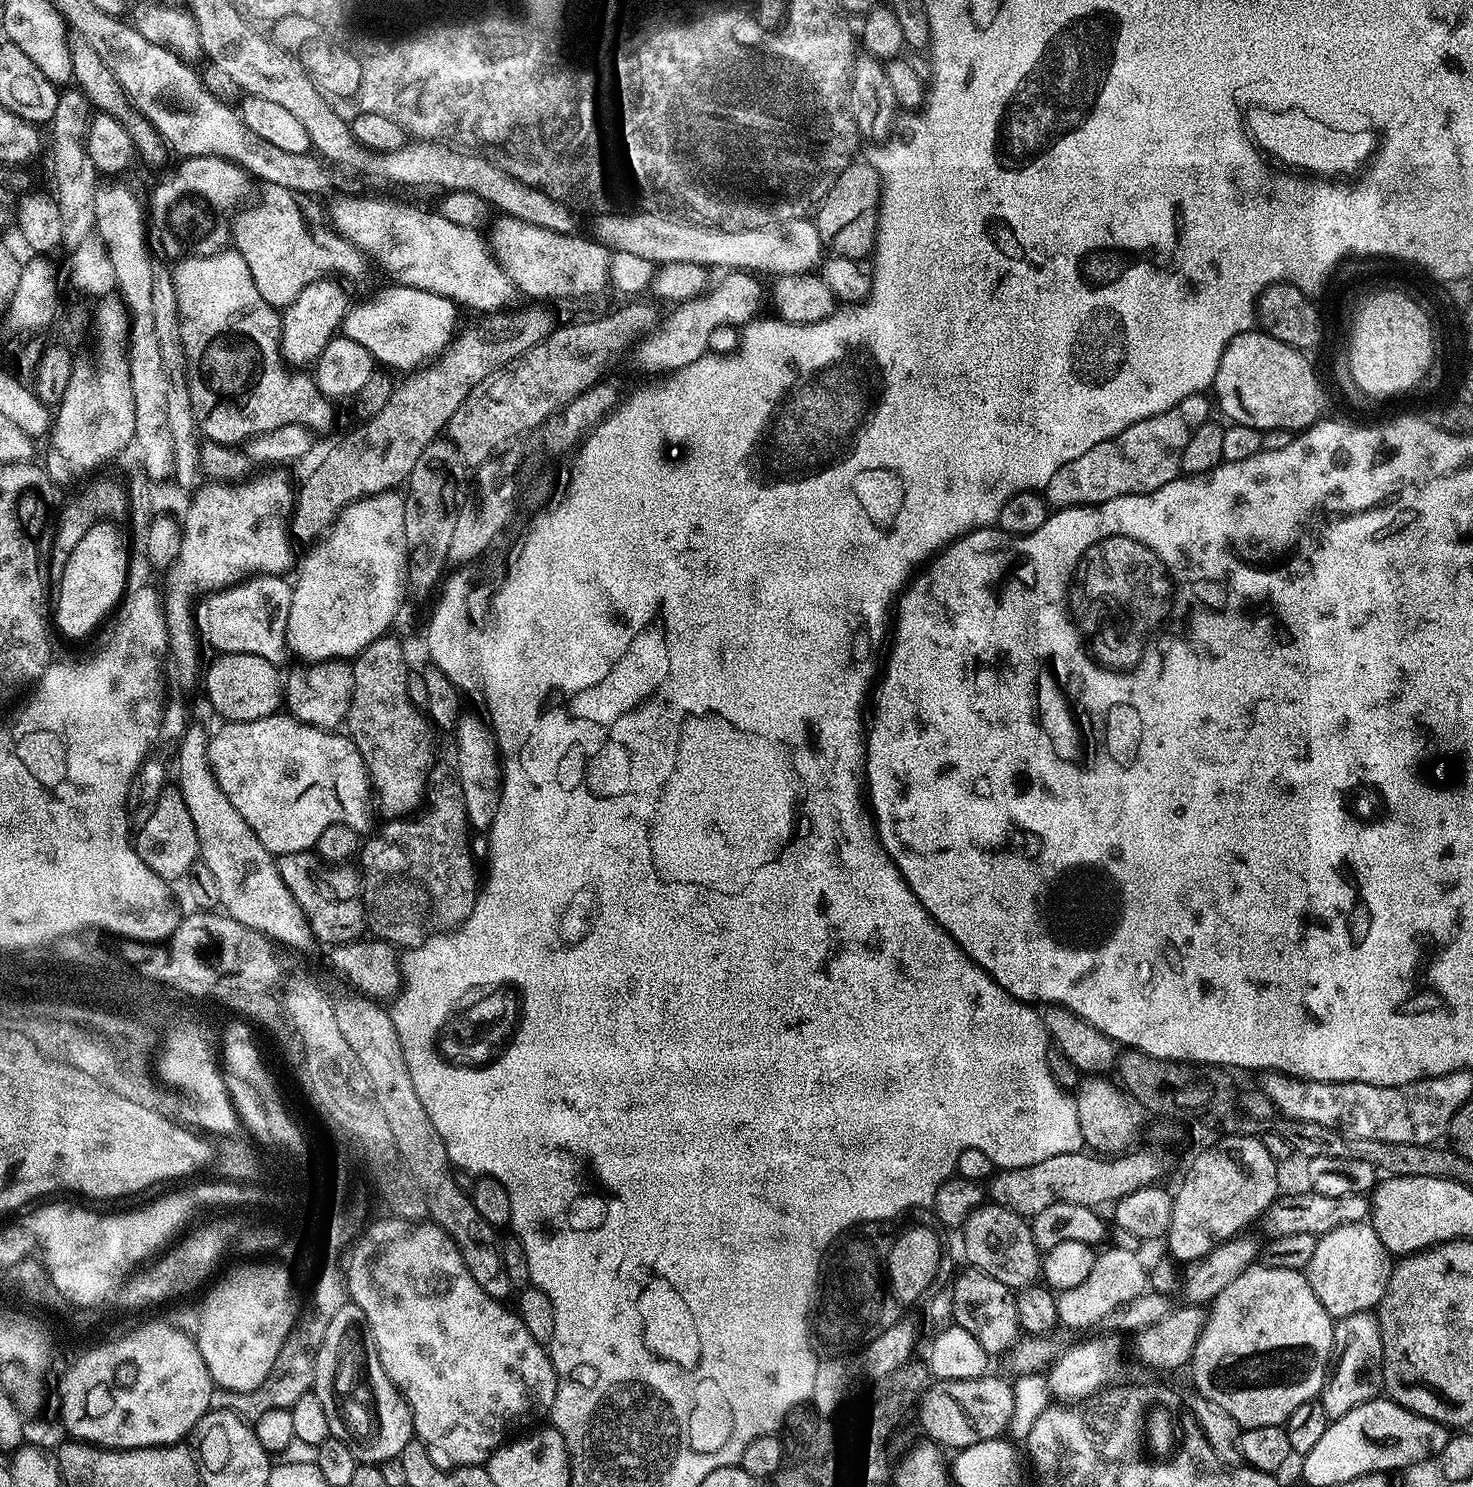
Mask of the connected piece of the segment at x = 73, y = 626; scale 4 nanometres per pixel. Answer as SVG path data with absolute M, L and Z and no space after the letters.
M99 522L82 535L78 546L66 562L62 574L60 597L54 604L54 624L64 636L80 640L88 636L121 603L125 595L124 583L128 580L128 548L124 536L115 523Z

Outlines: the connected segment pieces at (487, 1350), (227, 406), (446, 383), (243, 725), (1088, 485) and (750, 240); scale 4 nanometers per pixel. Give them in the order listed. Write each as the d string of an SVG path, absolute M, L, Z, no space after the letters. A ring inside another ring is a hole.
M403 1219L377 1220L367 1225L362 1233L362 1239L356 1246L357 1248L352 1252L352 1261L349 1262L348 1268L346 1267L348 1295L351 1303L356 1304L362 1310L362 1314L366 1314L366 1320L370 1322L370 1330L374 1334L374 1342L378 1346L378 1358L382 1362L390 1382L394 1382L396 1389L404 1395L404 1400L412 1412L412 1426L415 1435L423 1440L433 1453L441 1452L446 1459L453 1460L451 1463L456 1466L487 1465L496 1449L509 1439L508 1431L511 1428L524 1428L527 1424L542 1419L543 1416L545 1419L551 1413L558 1381L552 1365L552 1358L548 1355L545 1345L530 1338L530 1330L526 1330L526 1326L522 1326L522 1318L517 1316L511 1307L503 1308L504 1304L488 1294L474 1280L464 1265L458 1265L455 1257L456 1244L435 1222L415 1224L411 1220ZM448 1280L452 1280L452 1292L448 1292L448 1296L432 1296L432 1292L436 1292L436 1288L448 1288Z
M235 250L215 252L209 256L186 256L177 259L171 271L174 294L177 296L177 314L180 322L180 348L183 352L183 371L186 375L188 374L186 385L195 416L195 427L201 433L204 431L205 433L203 435L207 439L229 446L239 445L250 436L257 436L260 432L269 432L278 426L303 424L312 430L326 427L328 424L328 415L332 412L331 406L328 405L331 403L325 397L321 396L320 388L316 385L315 379L309 373L308 376L304 373L307 371L293 370L286 363L280 351L281 313L275 308L271 308L266 302L266 298L262 298L262 294L258 294L258 286L254 286L254 278L250 278L250 266L246 266L246 258L242 258L242 254Z
M532 306L536 308L516 308L513 312L508 312L509 310L497 310L494 312L489 312L487 314L480 314L475 317L476 321L473 324L468 324L459 329L453 335L452 340L449 341L447 348L440 353L439 356L435 357L427 366L421 366L405 375L404 380L395 385L393 393L390 394L390 400L386 403L386 406L382 407L382 410L375 414L372 420L361 423L358 427L349 434L345 440L340 440L336 444L336 448L332 448L324 457L320 460L320 465L309 474L304 480L304 485L299 485L297 504L293 513L293 523L294 523L294 534L299 540L308 540L307 542L312 542L317 539L321 534L328 531L333 520L340 515L341 510L348 504L353 504L356 500L361 500L367 496L373 496L379 492L387 492L389 490L396 490L401 487L407 481L408 476L411 474L411 470L417 465L418 458L421 457L422 452L429 446L432 440L437 439L447 429L448 423L454 418L454 410L458 410L458 406L462 406L462 402L470 394L470 390L474 390L474 386L478 386L478 382L482 382L482 378L486 378L488 375L494 371L495 368L501 368L504 364L509 364L511 360L516 360L524 352L529 352L539 340L546 339L547 336L553 330L554 321L552 321L552 316L547 312L547 307L544 306Z
M277 714L250 722L228 722L223 726L225 728L211 733L208 742L208 762L212 767L212 774L222 790L222 794L226 794L226 798L230 798L230 806L234 806L234 810L238 810L238 814L242 814L242 818L246 818L246 826L250 826L250 830L254 830L258 842L262 842L262 846L266 846L268 852L281 857L291 852L307 852L315 849L322 830L326 830L326 826L334 826L335 824L345 824L353 828L355 832L367 833L367 828L372 824L372 808L368 805L368 799L370 801L373 799L374 789L369 781L368 767L364 765L362 754L347 735L336 730L325 730L303 724L301 720L297 720L291 714Z
M1204 394L1182 398L1182 402L1178 406L1174 406L1162 414L1154 414L1150 418L1134 422L1134 426L1122 430L1122 434L1118 434L1106 442L1098 442L1098 446L1090 446L1090 450L1076 453L1072 460L1063 461L1058 474L1054 474L1050 478L1050 482L1043 485L1044 499L1056 510L1082 508L1094 504L1105 504L1114 498L1123 496L1145 496L1166 486L1166 482L1177 479L1181 475L1182 450L1186 450L1186 442L1190 438L1190 434L1197 426L1209 419L1207 399L1209 400L1209 397Z
M616 210L611 214L595 217L595 239L612 252L626 251L639 258L648 259L653 266L670 262L690 262L702 264L705 269L743 270L753 274L772 272L773 277L813 271L821 263L825 246L819 238L819 232L811 219L782 221L774 229L758 230L722 230L704 228L687 219L673 218L660 212L633 211L625 214ZM632 215L632 216L624 216Z

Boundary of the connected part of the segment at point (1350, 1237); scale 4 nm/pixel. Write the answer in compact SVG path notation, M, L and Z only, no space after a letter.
M1359 1220L1338 1226L1318 1237L1314 1254L1310 1254L1306 1275L1310 1290L1314 1290L1314 1298L1322 1302L1329 1316L1339 1318L1373 1311L1386 1294L1393 1267L1393 1257L1386 1246L1382 1246L1382 1238L1378 1238L1371 1223Z

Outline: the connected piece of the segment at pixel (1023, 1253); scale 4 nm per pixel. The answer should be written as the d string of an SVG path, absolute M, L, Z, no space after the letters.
M984 1202L965 1218L962 1235L966 1244L965 1261L971 1267L997 1278L1010 1290L1026 1288L1037 1281L1042 1270L1042 1258L1032 1238L1032 1225L1025 1217L1000 1204Z

